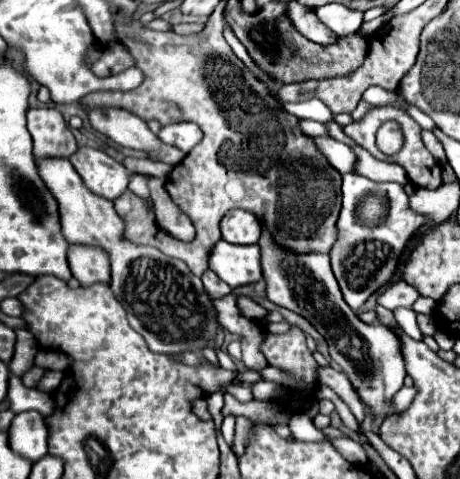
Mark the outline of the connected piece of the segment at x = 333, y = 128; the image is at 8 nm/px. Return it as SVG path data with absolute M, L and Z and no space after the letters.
M328 123L328 131L330 131L330 135L334 137L334 139L338 139L338 141L342 141L342 143L346 143L346 145L356 145L356 141L352 141L344 131L342 131L342 127L338 125L338 123Z

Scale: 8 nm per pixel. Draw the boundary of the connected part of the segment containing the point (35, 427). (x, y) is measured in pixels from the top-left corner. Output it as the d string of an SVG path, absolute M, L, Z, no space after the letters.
M38 411L18 413L8 429L8 443L14 453L36 463L48 453L48 429Z

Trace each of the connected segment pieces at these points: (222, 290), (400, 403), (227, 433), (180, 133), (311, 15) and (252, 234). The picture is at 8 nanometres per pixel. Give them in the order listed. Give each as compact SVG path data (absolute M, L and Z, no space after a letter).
M210 269L204 271L204 275L202 275L202 283L204 283L206 291L212 295L212 299L218 299L220 295L226 295L228 291L232 291L232 289L230 289L224 281L220 281Z
M402 387L396 395L394 395L394 403L392 403L392 407L394 407L394 411L396 413L402 413L404 409L408 409L408 405L412 403L412 399L414 399L414 395L416 395L416 389L414 387Z
M233 415L226 416L221 426L221 433L228 443L232 445L234 440L235 417Z
M174 123L174 125L162 127L158 137L164 139L164 143L180 147L184 153L190 153L192 147L196 147L202 141L202 131L194 123Z
M298 1L288 3L288 17L294 23L294 27L310 41L316 41L322 45L330 45L330 43L338 41L338 37L316 17L316 13L312 9L300 5Z
M232 209L222 219L222 239L236 245L252 245L260 237L260 221L256 215Z

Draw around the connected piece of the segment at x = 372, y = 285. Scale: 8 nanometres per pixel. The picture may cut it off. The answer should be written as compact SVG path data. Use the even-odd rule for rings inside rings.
M344 173L342 179L344 179L344 183L342 183L342 211L340 211L340 217L336 223L338 237L336 237L328 255L330 255L330 263L332 263L332 271L336 275L336 281L342 289L344 301L356 311L364 305L364 301L372 293L376 293L380 287L384 287L392 279L394 271L398 269L398 265L406 253L408 243L416 237L416 233L422 227L432 225L434 221L428 215L420 215L410 209L408 195L400 183L376 183L376 181L362 177L358 173ZM366 193L378 193L392 201L390 217L386 217L386 221L380 223L378 227L366 227L356 217L358 199L364 197Z

